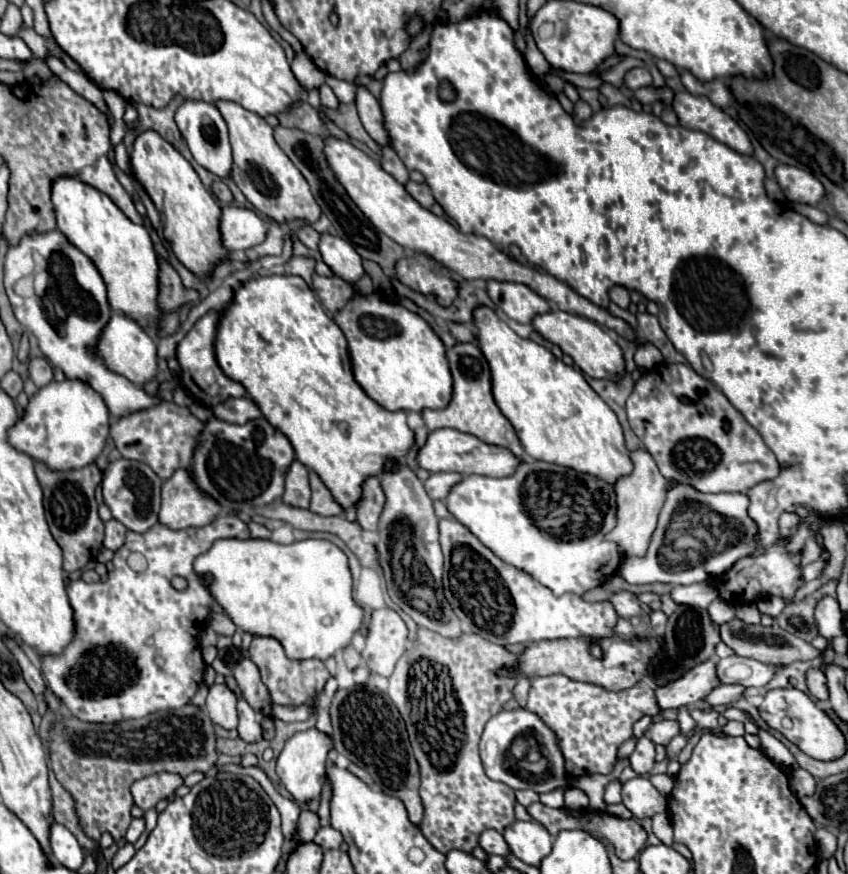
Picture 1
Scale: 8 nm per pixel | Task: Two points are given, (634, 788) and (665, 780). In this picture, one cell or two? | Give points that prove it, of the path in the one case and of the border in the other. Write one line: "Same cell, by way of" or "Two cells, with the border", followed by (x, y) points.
Two cells, with the border (648, 776), (653, 787), (663, 797), (669, 799)

